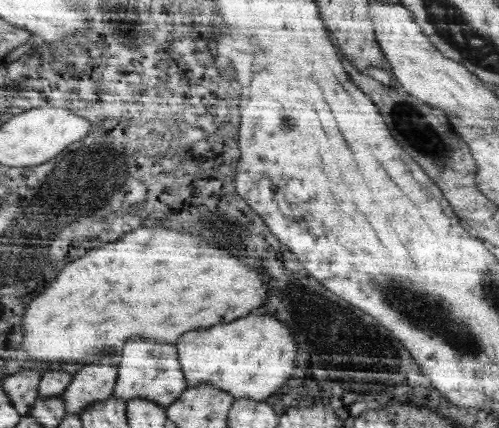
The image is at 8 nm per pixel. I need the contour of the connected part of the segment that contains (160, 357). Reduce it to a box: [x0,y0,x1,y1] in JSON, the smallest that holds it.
[114,340,187,408]

